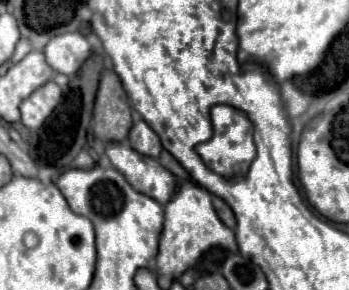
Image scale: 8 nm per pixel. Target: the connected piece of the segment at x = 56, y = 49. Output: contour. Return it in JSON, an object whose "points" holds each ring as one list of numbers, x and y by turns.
{"points":[[65,32,49,40,43,52,53,70,61,74,75,74,91,54,91,44,79,32]]}

